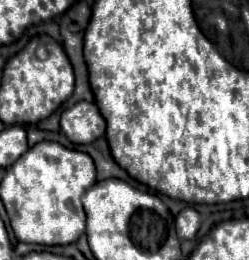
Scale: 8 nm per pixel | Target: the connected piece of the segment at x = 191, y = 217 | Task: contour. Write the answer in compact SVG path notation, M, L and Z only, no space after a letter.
M185 208L185 210L179 212L175 224L177 224L179 238L181 238L181 240L189 240L189 238L193 238L193 236L197 234L197 230L199 230L199 226L201 226L201 218L199 218L197 210Z

